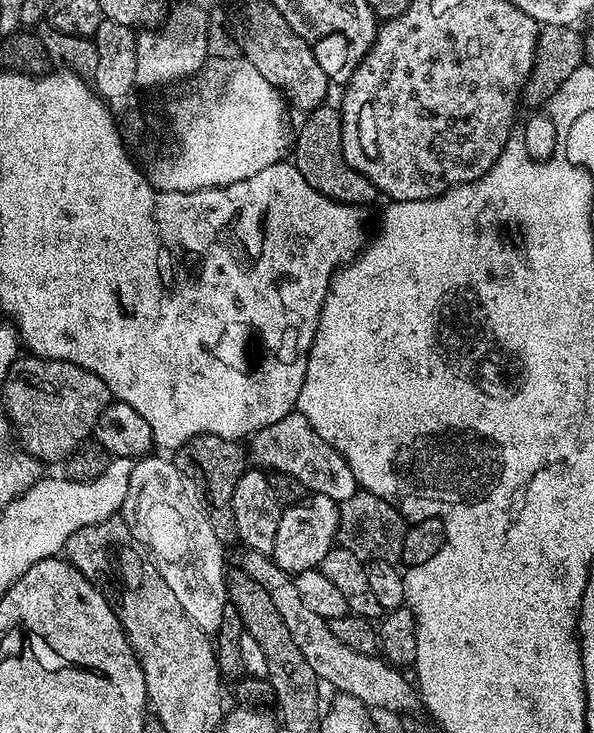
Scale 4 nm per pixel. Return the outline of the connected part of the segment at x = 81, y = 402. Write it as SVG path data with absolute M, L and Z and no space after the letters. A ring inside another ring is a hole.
M31 354L21 355L12 363L6 382L2 385L2 392L2 411L8 415L8 421L13 426L20 447L25 448L35 460L41 462L66 461L84 440L95 433L98 414L102 414L102 410L106 410L106 406L114 400L112 391L108 389L106 382L102 382L102 378L98 378L98 374L90 374L90 370L74 362L45 360Z

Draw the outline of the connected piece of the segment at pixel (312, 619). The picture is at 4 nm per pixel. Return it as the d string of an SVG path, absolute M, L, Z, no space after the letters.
M251 550L243 553L245 556L238 560L239 567L244 569L247 576L252 578L258 586L262 586L262 590L266 590L266 594L270 594L270 602L274 602L278 614L282 614L282 622L286 622L286 626L290 629L290 635L294 638L298 650L302 650L302 658L306 658L306 662L310 666L310 670L314 670L314 674L325 685L333 684L337 689L337 693L353 696L358 698L358 702L362 702L365 708L375 710L381 708L384 712L408 712L404 714L412 714L417 707L421 707L422 701L420 693L414 687L413 681L403 676L399 667L393 666L387 660L379 655L371 656L370 654L358 654L358 650L354 650L350 646L346 646L342 642L338 642L338 638L334 638L334 630L330 630L327 620L323 620L318 614L314 614L310 610L306 610L306 606L302 602L302 597L298 595L296 589L296 581L289 573L284 572L276 565L276 561L266 552L254 552Z

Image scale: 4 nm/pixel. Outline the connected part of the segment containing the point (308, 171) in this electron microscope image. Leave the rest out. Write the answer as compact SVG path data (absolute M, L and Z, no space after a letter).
M325 102L303 117L300 129L294 132L294 163L296 169L322 194L331 200L337 200L340 204L355 204L365 206L378 200L378 193L375 186L354 166L346 162L342 154L342 118L340 117L339 107Z

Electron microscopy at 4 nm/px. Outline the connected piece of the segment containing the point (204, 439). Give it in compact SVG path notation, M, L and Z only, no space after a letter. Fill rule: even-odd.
M196 435L188 439L182 447L175 449L172 461L176 469L188 472L202 510L220 543L225 546L230 546L232 542L234 544L239 536L234 522L232 500L234 487L248 468L245 447L239 441L218 438L217 435Z

